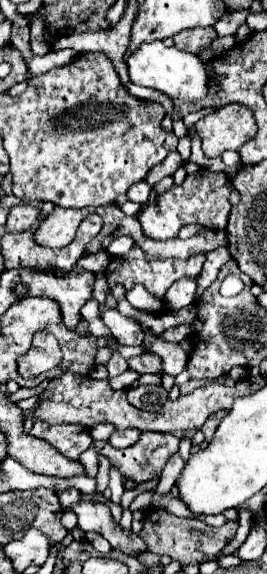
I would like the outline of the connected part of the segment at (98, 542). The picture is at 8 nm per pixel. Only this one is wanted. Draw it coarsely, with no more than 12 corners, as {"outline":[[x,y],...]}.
{"outline":[[88,532],[86,540],[100,552],[112,550],[100,534]]}

